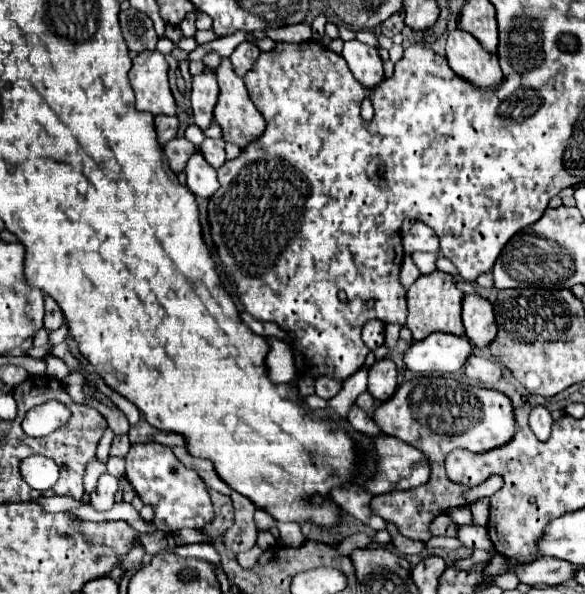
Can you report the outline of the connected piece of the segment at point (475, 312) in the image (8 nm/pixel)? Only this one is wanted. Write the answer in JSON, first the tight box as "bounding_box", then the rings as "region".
{"bounding_box":[463,293,497,347],"region":[[[477,293],[465,295],[463,297],[463,325],[465,325],[465,335],[475,347],[489,345],[497,335],[493,305]]]}

